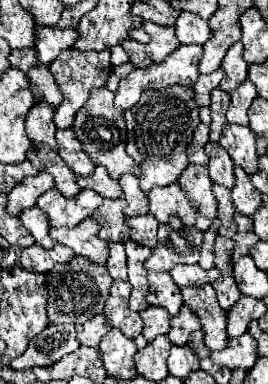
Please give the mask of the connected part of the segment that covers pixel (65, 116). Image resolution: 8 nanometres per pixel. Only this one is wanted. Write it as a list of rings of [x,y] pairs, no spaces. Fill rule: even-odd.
[[[67,49],[57,57],[57,61],[53,61],[49,65],[49,69],[51,69],[51,73],[53,73],[63,97],[65,97],[65,101],[57,107],[53,119],[55,119],[57,129],[69,129],[73,125],[75,115],[81,109],[81,105],[85,105],[91,89],[103,87],[113,67],[111,67],[111,61],[109,61],[109,51],[101,51],[101,53],[87,51],[87,53],[83,53],[83,51],[77,51],[77,49]]]

